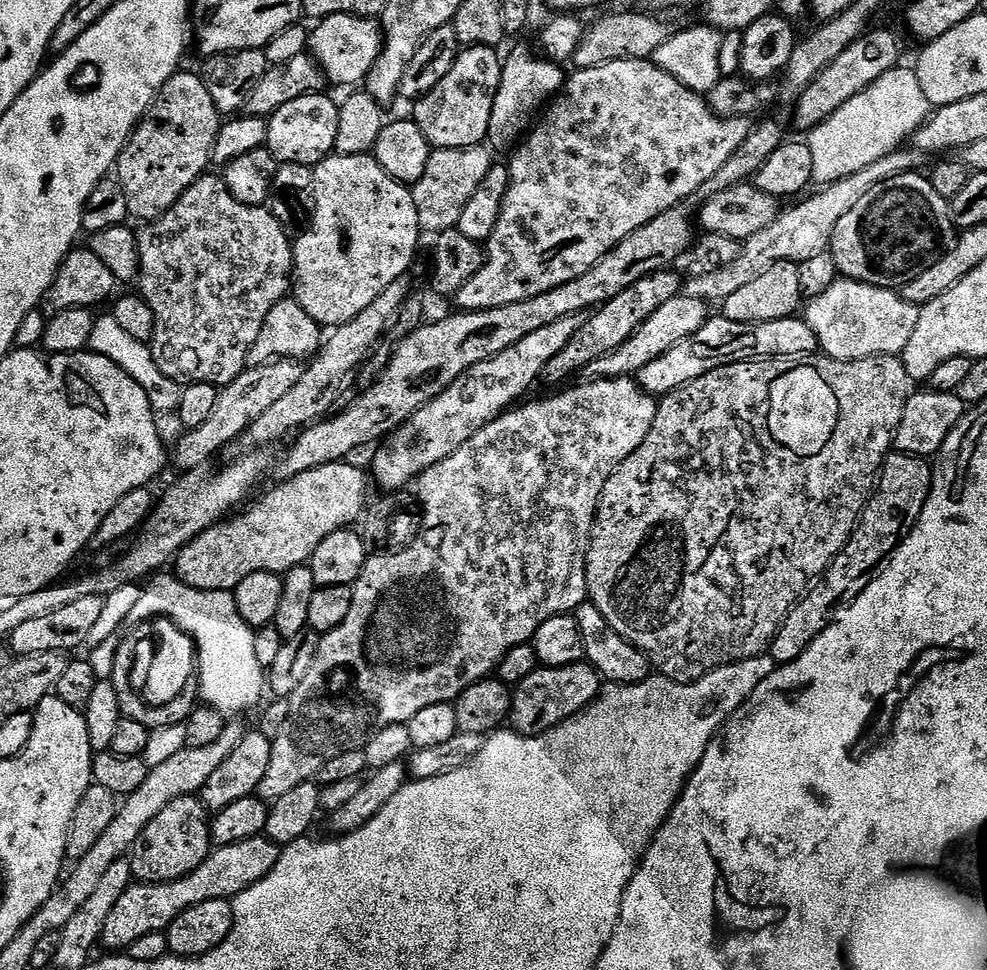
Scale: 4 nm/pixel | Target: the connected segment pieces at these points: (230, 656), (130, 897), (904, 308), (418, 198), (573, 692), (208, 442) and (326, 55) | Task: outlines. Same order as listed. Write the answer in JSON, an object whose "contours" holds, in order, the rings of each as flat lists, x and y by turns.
{"contours":[[[153,575,134,610,126,616,124,626,134,630,138,625,157,618,171,620,191,636,198,657,199,699,207,707,217,708,226,718,240,718,243,712,261,707,264,692,266,696,266,669,260,665,260,656,254,654,257,633,238,615,236,597,232,592,194,590,177,580,175,575]],[[261,834,254,838,246,838,246,842,234,842,234,846,213,847,211,854,198,870,186,874,177,880,161,884,133,882,118,898,114,910,110,910,110,918,106,918,106,926,100,935,100,944,108,947,112,954,123,953,138,938,146,938,146,934,155,932,167,933,168,927,190,906,199,906,201,902,211,900,231,900,242,894,242,890,250,890,254,882,262,882,274,866,278,866,281,845,275,844,267,836]],[[837,278,834,286,816,300,807,301,802,312,810,330,820,343,819,351,836,360,865,360,871,356,900,356,914,326,918,326,920,308,904,300,899,291]],[[485,146,470,148,437,148,426,164,426,174,411,185,414,207,418,209,418,222,425,233,439,234,457,227,462,209,494,163,491,151]],[[587,662,557,668,540,666,524,681,515,685,510,713,511,727,521,736,540,736,583,712,595,700,601,687,600,673]],[[274,359,267,364,245,367,234,382,223,385,218,394,218,403,214,405,214,410,210,413,210,418,202,422,202,426,189,428,183,433,184,437,174,448,174,464,181,469,181,473,187,474,205,467,207,460,212,460,227,444,232,444,241,439,251,426,274,402,278,402,288,393,293,386,298,383,298,378,302,378,305,365,298,360]],[[334,14,330,18,319,21,311,29,308,37,308,52,319,62,329,85,363,85,374,62,378,62,383,45,384,33,381,32,380,25,375,19,350,14]]]}

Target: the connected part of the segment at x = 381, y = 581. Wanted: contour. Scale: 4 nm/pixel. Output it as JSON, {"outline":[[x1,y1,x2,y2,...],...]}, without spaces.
{"outline":[[619,376,613,380,592,378,587,382,589,384,580,384,577,388,570,388,546,400,538,400,534,404,524,402,513,407,498,419,485,424,482,430,475,432,444,461,419,475,414,488,420,491,420,504,424,507,424,529,421,530,420,537,397,560,365,559,364,568,352,588,352,605,350,614,346,614,346,622,342,622,338,630,330,630,320,636,320,645,314,654,314,666,310,666,302,686,298,686,298,690,294,690,290,697,292,712,289,715,286,738,272,742,270,770,266,770,266,778,262,778,258,793,261,800,277,800,282,798,282,794,294,790,294,786,315,781,322,766,326,766,330,758,338,758,338,754,346,754,350,750,364,749,372,733,386,726,407,724,410,718,414,718,414,714,418,714,418,710,426,710,426,706,455,701,471,684,491,677,508,651,529,643,540,624,555,616,575,613,588,600,586,566,600,495,614,470,618,470,618,466,622,466,622,462,626,462,626,458,630,458,630,454,634,454,634,450,646,442,646,434,650,434,654,426,658,400,645,392,631,376]]}

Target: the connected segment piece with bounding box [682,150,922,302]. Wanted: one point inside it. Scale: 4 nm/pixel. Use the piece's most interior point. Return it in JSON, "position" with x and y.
{"position":[805,231]}

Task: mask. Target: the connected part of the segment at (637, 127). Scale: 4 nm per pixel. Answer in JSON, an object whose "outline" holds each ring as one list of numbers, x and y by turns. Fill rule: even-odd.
{"outline":[[652,60,606,62,602,66,581,68,573,73,573,76,571,73,565,79,564,87,547,105,543,115,535,121,531,131,523,137,519,147,511,153,512,160,507,161,508,189,506,198,502,202,502,214,498,214,498,222,494,226,492,236,486,242,483,266,478,270,478,274,474,274,474,278,470,278,470,282,466,282,466,286,462,286,462,290,458,290,454,295,455,307,459,311,477,312,498,306,510,306,510,302,526,302,526,298,534,298,534,294,546,294,546,290,554,290,554,286,562,286,562,282,570,282,586,274,586,270,590,270,594,262,598,262,606,253,614,250,614,246,618,246,622,238,634,234,634,230,646,226,646,222,658,218,658,214,676,207,677,204,685,203,689,199,687,196,692,196,695,192,699,193,704,184,710,182,710,178,714,178,714,174,718,174,718,170,722,170,726,162,730,162,738,146,746,142,746,138,752,133,754,127,751,119,730,118,727,120,714,114,714,110,701,93,682,86,678,78,674,78,666,70,659,68]]}

